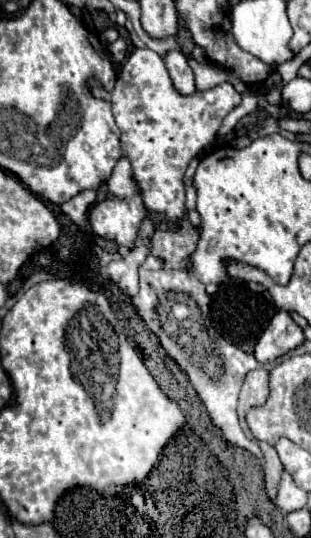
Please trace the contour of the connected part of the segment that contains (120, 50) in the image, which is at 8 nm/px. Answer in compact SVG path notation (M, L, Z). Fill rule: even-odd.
M118 38L116 42L112 42L108 46L108 56L110 56L110 60L114 64L122 64L124 62L124 58L126 58L126 42L124 42L124 38Z

